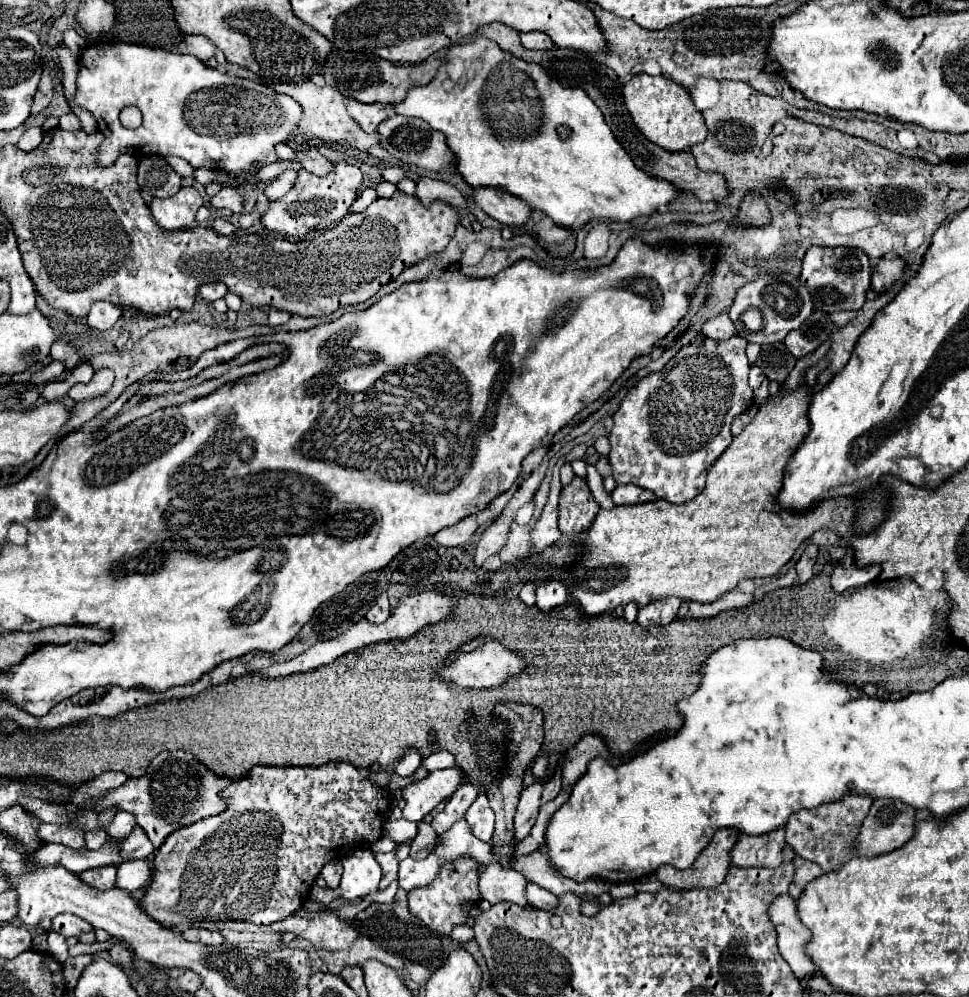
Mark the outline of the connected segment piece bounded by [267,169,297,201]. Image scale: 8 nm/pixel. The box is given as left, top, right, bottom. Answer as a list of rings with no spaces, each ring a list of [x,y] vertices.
[[[289,169],[289,171],[285,171],[283,175],[279,175],[275,181],[271,181],[269,187],[267,187],[267,197],[269,197],[269,201],[277,201],[279,197],[283,197],[283,195],[293,187],[295,179],[297,179],[297,173]]]

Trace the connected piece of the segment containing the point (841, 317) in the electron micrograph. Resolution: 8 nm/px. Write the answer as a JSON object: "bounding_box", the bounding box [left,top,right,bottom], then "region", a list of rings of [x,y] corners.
{"bounding_box":[828,311,856,328],"region":[[[840,311],[835,313],[828,314],[831,321],[835,324],[838,328],[845,326],[849,321],[852,321],[856,317],[856,311]]]}

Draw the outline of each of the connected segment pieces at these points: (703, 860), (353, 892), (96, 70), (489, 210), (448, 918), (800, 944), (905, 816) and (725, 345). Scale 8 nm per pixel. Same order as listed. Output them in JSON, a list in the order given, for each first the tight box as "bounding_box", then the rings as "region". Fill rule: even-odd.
[{"bounding_box":[655,829,737,889],"region":[[[721,829],[689,869],[679,871],[671,865],[661,865],[655,875],[665,887],[673,889],[713,889],[725,881],[731,867],[729,853],[737,837],[737,829]]]},{"bounding_box":[339,847,381,901],"region":[[[359,847],[343,859],[343,875],[339,893],[347,901],[363,899],[369,893],[375,893],[381,879],[381,867],[375,861],[375,855],[369,847]]]},{"bounding_box":[75,43,301,185],"region":[[[95,43],[83,51],[77,73],[75,103],[93,113],[97,129],[105,135],[105,143],[99,147],[99,163],[113,165],[113,161],[129,153],[137,155],[175,155],[185,159],[191,167],[205,167],[227,171],[231,175],[249,175],[251,185],[257,185],[255,163],[267,165],[277,161],[275,145],[289,143],[301,121],[301,105],[285,95],[277,93],[267,85],[235,75],[223,75],[217,69],[207,67],[193,55],[173,53],[165,49],[149,49],[143,45],[129,43]],[[127,105],[135,105],[143,113],[143,123],[137,129],[127,129],[119,121],[119,111]]]},{"bounding_box":[473,189,533,225],"region":[[[473,189],[475,195],[475,203],[495,221],[503,223],[503,225],[523,225],[533,209],[529,209],[529,205],[525,205],[523,201],[519,201],[519,197],[513,197],[507,191],[499,191],[499,189]]]},{"bounding_box":[409,857,479,937],"region":[[[459,857],[451,863],[445,863],[427,887],[409,891],[409,913],[439,935],[449,937],[455,925],[467,923],[469,909],[479,903],[477,877],[477,861],[473,861],[473,857]]]},{"bounding_box":[769,895,821,981],"region":[[[781,895],[773,901],[769,915],[779,935],[779,951],[789,963],[795,977],[803,981],[821,973],[805,953],[805,945],[809,943],[809,929],[805,929],[805,925],[801,925],[801,919],[797,917],[797,903],[789,895]]]},{"bounding_box":[857,799,915,857],"region":[[[877,799],[861,825],[857,857],[877,857],[905,845],[915,835],[915,809],[903,801]]]},{"bounding_box":[609,337,753,503],"region":[[[731,337],[727,341],[699,339],[685,345],[659,373],[651,373],[635,385],[621,407],[613,415],[613,429],[609,433],[611,453],[609,463],[613,467],[613,479],[617,483],[633,483],[653,491],[659,499],[671,503],[685,503],[693,499],[705,487],[707,469],[721,457],[721,453],[733,441],[731,421],[745,411],[747,403],[753,401],[753,391],[747,385],[749,359],[745,355],[747,341]]]}]

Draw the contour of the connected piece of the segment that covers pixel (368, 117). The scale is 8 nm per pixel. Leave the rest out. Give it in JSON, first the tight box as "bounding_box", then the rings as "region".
{"bounding_box":[347,99,387,133],"region":[[[351,99],[349,105],[347,105],[347,111],[349,111],[349,117],[355,119],[365,133],[375,133],[377,125],[387,119],[385,105],[381,105],[381,103],[365,105],[365,103],[359,103],[359,101]]]}

